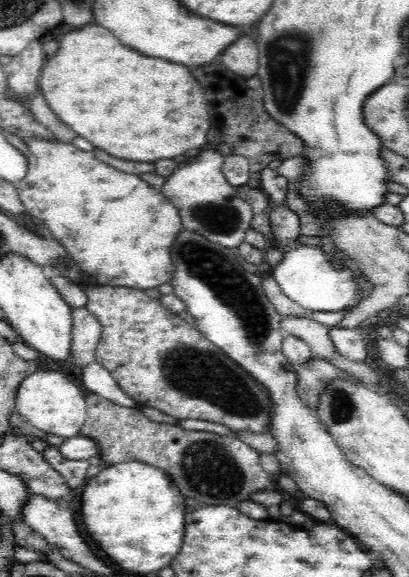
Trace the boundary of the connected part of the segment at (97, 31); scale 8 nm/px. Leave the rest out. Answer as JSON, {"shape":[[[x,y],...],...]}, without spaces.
{"shape":[[[84,26],[82,30],[70,32],[60,40],[60,48],[58,48],[56,56],[52,60],[47,60],[46,65],[42,67],[39,90],[45,96],[48,106],[64,125],[74,130],[77,136],[84,136],[86,140],[90,140],[96,148],[106,150],[114,158],[132,160],[132,162],[156,162],[156,160],[180,156],[180,154],[184,154],[186,150],[192,150],[192,148],[200,149],[207,144],[207,134],[211,126],[208,103],[206,102],[204,88],[198,84],[195,78],[192,78],[191,70],[186,70],[186,66],[178,66],[178,64],[172,64],[172,62],[162,62],[160,58],[146,58],[146,56],[122,46],[112,36],[112,32],[102,28],[102,26]]]}

